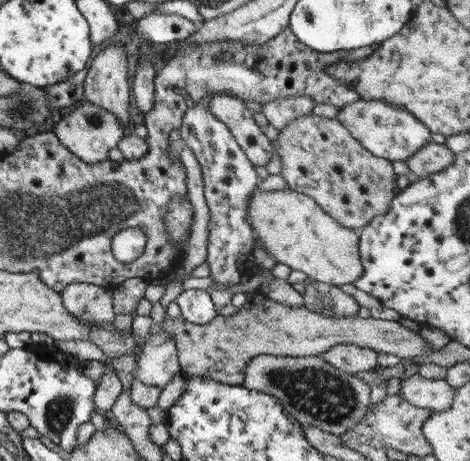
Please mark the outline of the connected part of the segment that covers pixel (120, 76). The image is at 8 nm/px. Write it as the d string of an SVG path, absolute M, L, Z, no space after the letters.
M110 43L101 50L87 69L87 76L83 85L83 94L86 101L107 109L110 113L118 116L125 129L132 129L129 122L128 109L130 109L130 85L128 84L128 55L122 45Z

